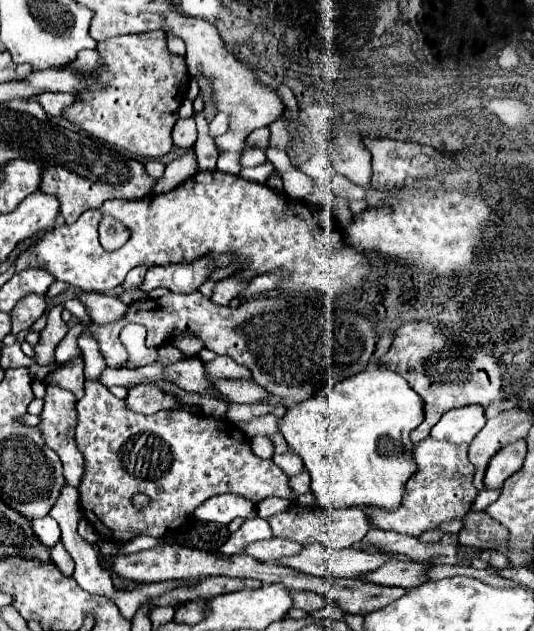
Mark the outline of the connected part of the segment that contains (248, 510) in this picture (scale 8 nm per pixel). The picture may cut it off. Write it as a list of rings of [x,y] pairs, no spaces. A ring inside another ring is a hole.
[[[233,493],[215,495],[195,509],[195,517],[199,521],[221,523],[221,525],[229,525],[237,517],[251,519],[255,515],[257,515],[257,511],[253,507],[253,503],[249,503],[241,495],[233,495]]]

